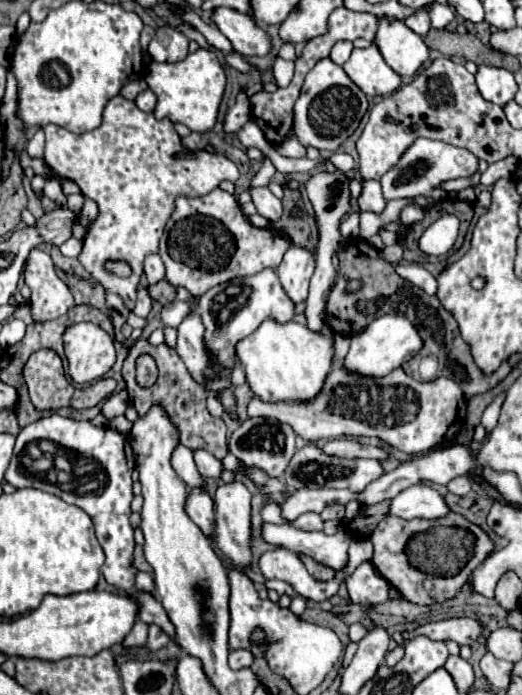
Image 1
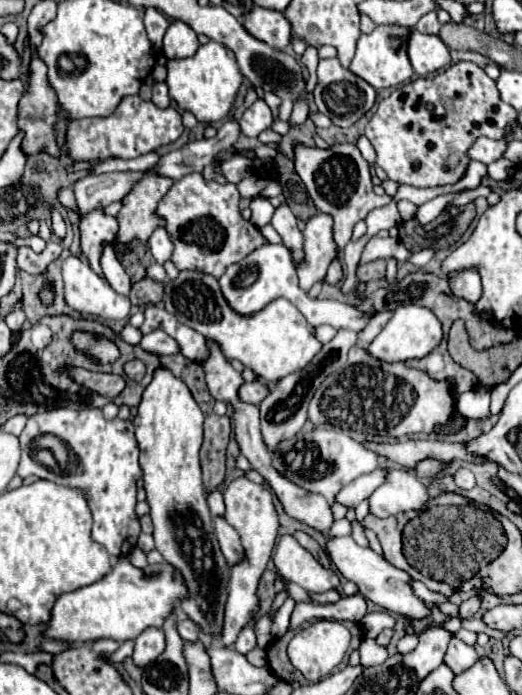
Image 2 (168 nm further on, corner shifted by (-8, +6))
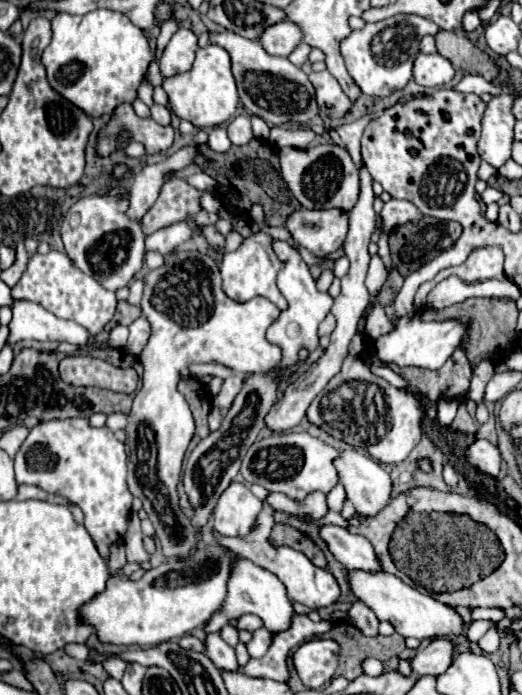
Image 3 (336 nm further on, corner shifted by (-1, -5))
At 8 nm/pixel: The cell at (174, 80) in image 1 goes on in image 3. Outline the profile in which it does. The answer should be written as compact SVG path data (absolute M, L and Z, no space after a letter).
M208 44L206 48L198 48L192 70L184 74L176 74L172 78L164 78L162 88L168 94L170 110L182 118L192 122L198 128L220 126L230 120L238 108L238 92L236 82L230 72L230 56L224 48L216 44Z

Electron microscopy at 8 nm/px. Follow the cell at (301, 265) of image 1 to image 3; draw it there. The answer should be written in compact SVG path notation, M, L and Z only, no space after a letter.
M296 210L288 222L288 232L316 258L326 260L336 252L348 232L348 214L340 210Z

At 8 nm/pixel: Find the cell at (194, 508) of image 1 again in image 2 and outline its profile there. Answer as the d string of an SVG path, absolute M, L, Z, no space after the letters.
M215 517L213 523L215 523L217 541L221 545L221 551L223 551L225 559L229 561L229 565L237 565L245 557L245 549L241 545L241 539L239 539L237 531L223 517Z

